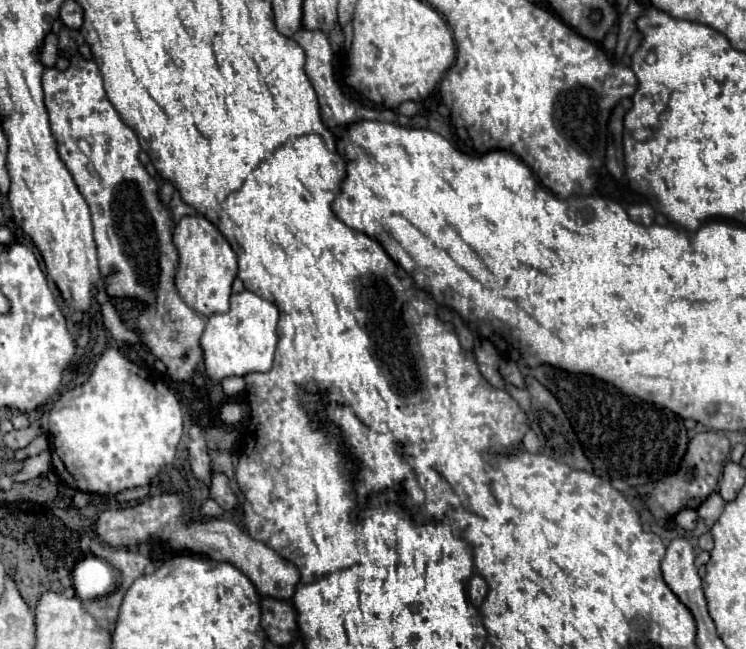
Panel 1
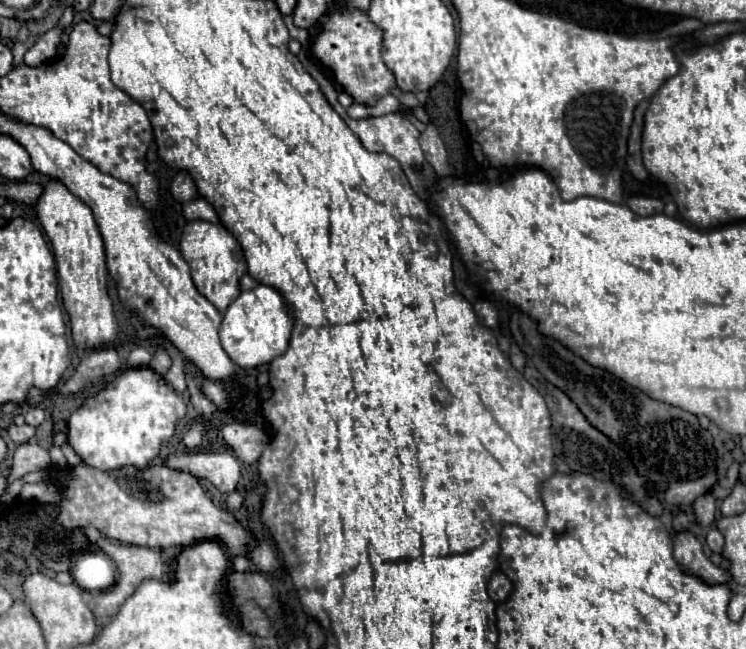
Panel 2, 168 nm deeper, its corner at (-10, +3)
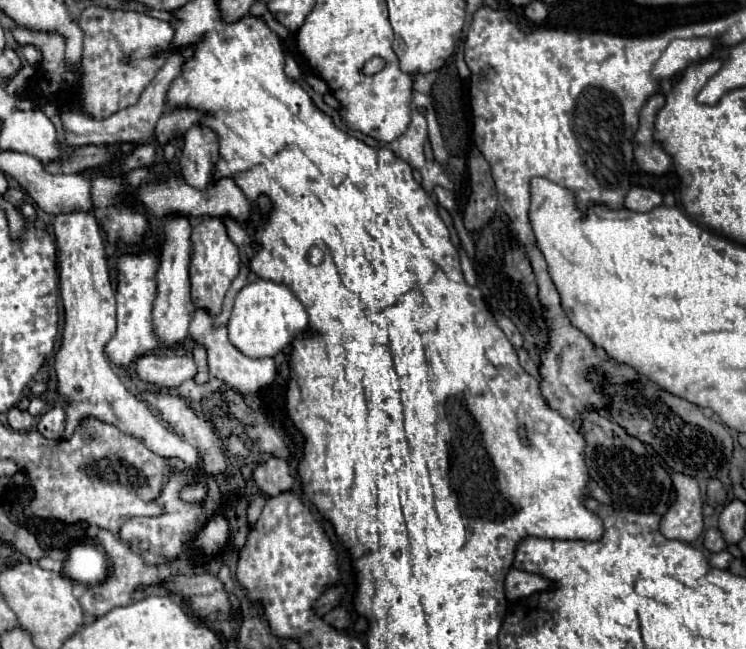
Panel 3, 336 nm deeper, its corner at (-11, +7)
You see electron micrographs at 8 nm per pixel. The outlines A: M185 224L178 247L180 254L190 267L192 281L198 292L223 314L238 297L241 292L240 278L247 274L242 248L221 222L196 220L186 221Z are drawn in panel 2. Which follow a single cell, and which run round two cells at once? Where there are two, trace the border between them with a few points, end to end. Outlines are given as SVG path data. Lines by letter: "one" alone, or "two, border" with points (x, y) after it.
A: one

